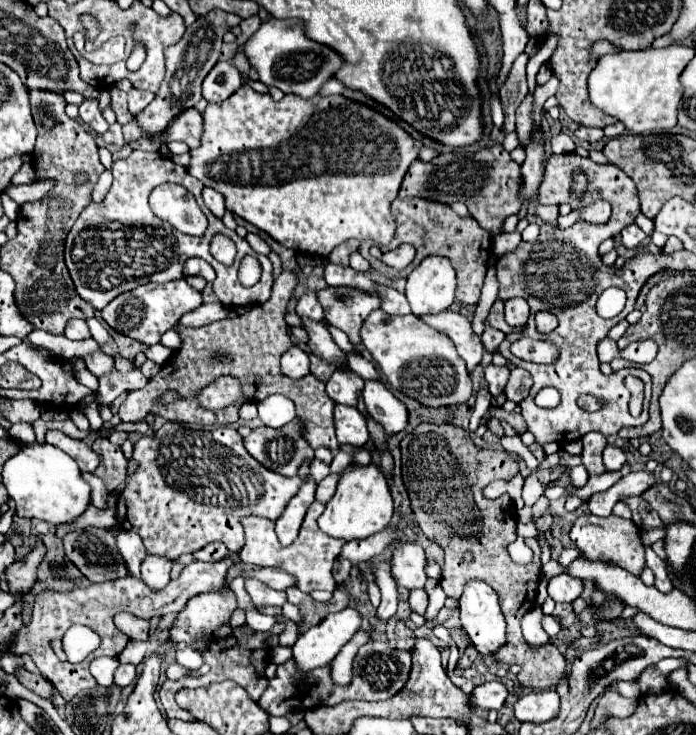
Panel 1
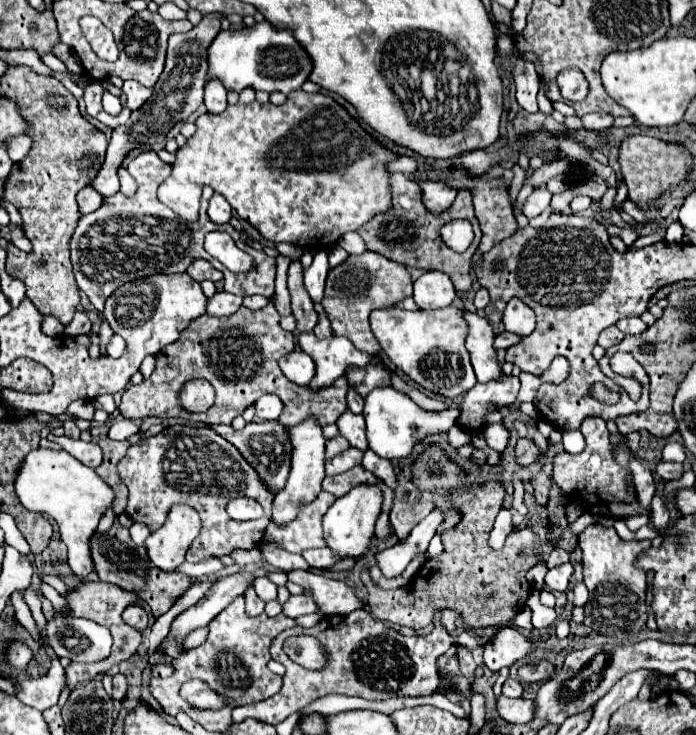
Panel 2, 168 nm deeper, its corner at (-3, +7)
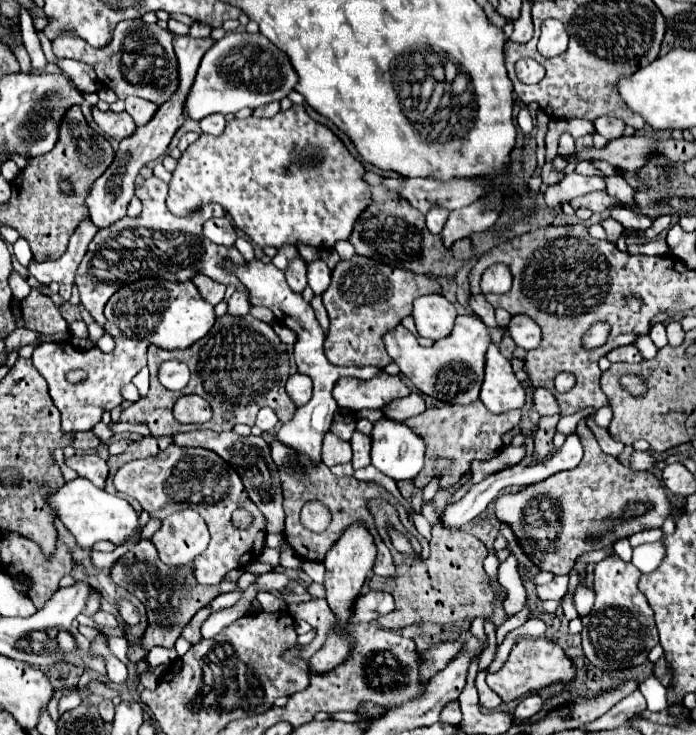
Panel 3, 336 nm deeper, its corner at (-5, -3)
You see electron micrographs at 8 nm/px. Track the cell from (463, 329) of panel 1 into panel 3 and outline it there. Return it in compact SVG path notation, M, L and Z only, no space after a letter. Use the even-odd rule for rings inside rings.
M490 344L486 354L486 378L480 390L480 400L492 414L522 408L526 402L522 382L516 378L510 362L500 354L496 344Z

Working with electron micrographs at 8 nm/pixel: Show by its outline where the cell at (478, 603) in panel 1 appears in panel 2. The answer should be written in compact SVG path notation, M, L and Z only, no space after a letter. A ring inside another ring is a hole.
M496 628L492 640L484 644L484 664L496 672L504 666L512 666L516 660L530 652L530 642L516 628Z

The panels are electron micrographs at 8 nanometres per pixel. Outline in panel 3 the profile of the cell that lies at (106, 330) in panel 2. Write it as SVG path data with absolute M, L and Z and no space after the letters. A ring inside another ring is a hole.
M152 176L144 182L144 186L136 188L136 196L140 196L140 202L144 206L142 214L138 218L122 218L122 222L116 222L114 226L106 230L98 230L94 240L90 242L90 248L86 256L82 258L78 272L76 272L76 286L80 292L82 306L92 314L92 318L104 326L106 318L102 314L110 294L118 290L118 286L126 282L134 282L138 278L162 278L172 282L186 282L192 280L196 274L206 274L208 278L224 284L224 286L238 286L240 280L226 272L224 260L234 262L236 266L246 264L242 254L236 248L224 248L202 234L202 224L214 217L226 214L219 204L204 204L200 210L188 216L174 216L166 208L166 194L168 184L160 178Z

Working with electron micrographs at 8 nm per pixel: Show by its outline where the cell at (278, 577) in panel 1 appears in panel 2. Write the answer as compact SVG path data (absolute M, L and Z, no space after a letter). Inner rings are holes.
M288 570L286 578L310 590L318 604L318 612L326 616L350 614L352 610L362 608L362 600L358 600L354 590L342 580L334 580L330 576L314 574L308 570Z

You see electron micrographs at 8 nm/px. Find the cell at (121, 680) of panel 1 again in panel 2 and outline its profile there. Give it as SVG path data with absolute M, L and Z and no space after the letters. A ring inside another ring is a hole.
M116 674L114 676L114 688L112 688L112 698L114 700L122 700L126 696L128 690L128 680L124 674Z

